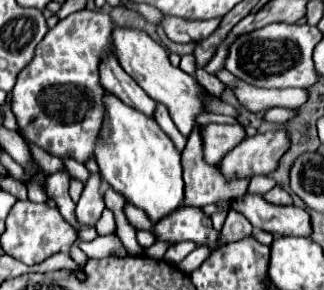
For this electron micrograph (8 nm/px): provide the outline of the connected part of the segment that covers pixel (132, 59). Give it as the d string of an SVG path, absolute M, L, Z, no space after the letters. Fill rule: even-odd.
M114 28L114 42L118 52L118 62L130 74L136 84L158 104L164 104L170 112L172 122L180 130L182 136L188 136L192 128L196 126L196 118L202 112L208 112L208 100L216 98L212 96L204 86L200 86L194 76L186 74L184 70L176 68L168 60L168 52L154 42L146 32L140 30L126 30L126 28Z

